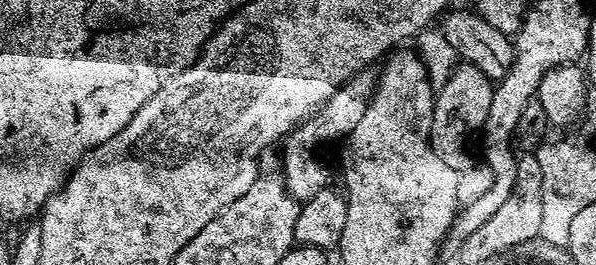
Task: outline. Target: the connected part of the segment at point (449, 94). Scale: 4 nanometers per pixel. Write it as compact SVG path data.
M471 63L455 67L448 82L435 95L433 120L430 125L430 147L436 156L458 173L474 165L470 152L470 138L485 127L488 109L491 107L493 83L480 69Z

